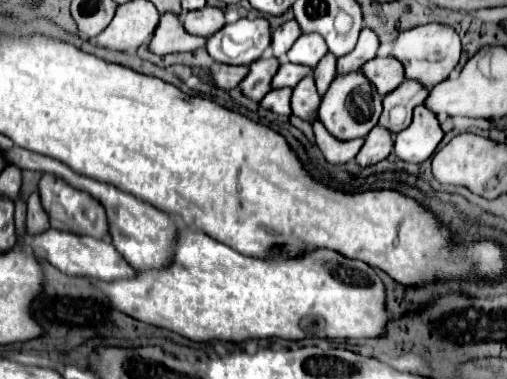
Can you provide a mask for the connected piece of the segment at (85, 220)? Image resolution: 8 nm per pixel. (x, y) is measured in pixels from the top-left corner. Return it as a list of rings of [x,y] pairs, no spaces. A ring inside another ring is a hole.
[[[44,174],[40,178],[38,190],[40,190],[40,196],[42,196],[42,206],[48,212],[50,224],[54,228],[68,230],[68,232],[74,232],[74,234],[88,234],[88,236],[102,236],[102,234],[106,234],[104,208],[100,206],[98,200],[92,200],[92,196],[88,196],[86,192],[64,184],[64,180],[60,180],[60,178],[52,176],[52,174]]]

